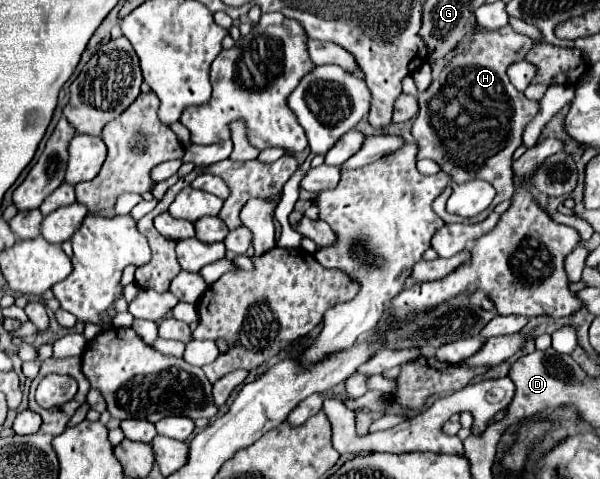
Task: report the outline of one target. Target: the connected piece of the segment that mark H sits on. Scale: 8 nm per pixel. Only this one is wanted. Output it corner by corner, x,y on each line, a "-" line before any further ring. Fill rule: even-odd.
511,25
493,31
475,27
469,47
463,53
455,55
439,73
439,77
435,77
431,85
423,93
419,93
419,113
411,129
419,147
417,157
433,159
435,163
439,163
441,171
445,171
455,183
483,179
491,183
497,191
491,207
467,219
459,215
449,215
445,211
445,203
451,195
451,187
445,187
443,193
433,201
433,211
445,223
481,223
483,219
487,219
497,203
515,195
511,171
513,151
521,145
523,131
527,123
537,115
539,103
527,99
511,85
507,77
507,67
515,61
521,61
531,45
531,37
513,31
-
433,115
443,117
443,121
439,121
443,125
433,125

